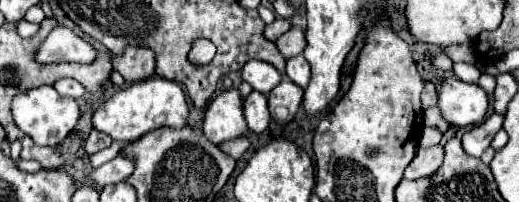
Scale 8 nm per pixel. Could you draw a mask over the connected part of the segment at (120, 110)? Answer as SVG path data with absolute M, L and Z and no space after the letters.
M152 76L148 80L142 80L138 84L130 84L122 90L118 90L110 100L98 106L92 118L92 126L96 130L102 130L110 134L116 142L126 144L132 140L138 140L150 130L164 128L164 126L174 126L182 128L188 124L188 104L186 104L186 94L180 84L164 80L160 76Z

